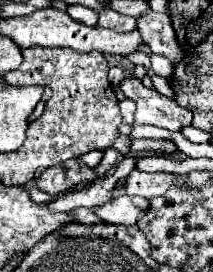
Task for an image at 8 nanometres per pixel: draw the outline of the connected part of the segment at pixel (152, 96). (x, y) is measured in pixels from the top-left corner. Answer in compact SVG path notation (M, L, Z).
M127 77L121 81L121 91L125 97L133 99L137 103L135 111L135 123L139 125L155 125L169 131L179 131L181 127L191 125L192 111L177 105L177 101L171 101L163 97L155 89L147 89L141 79Z

